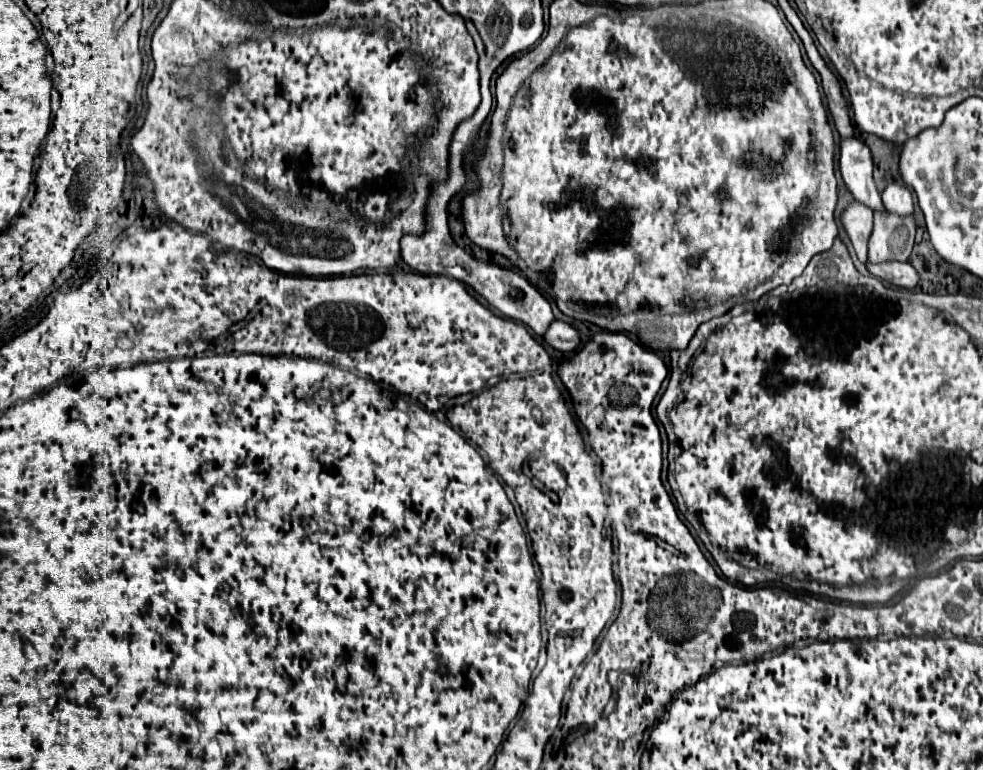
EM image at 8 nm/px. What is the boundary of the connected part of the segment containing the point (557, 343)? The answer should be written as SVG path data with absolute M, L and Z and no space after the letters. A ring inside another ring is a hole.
M554 319L554 323L550 323L550 329L546 329L544 341L558 351L574 351L580 339L578 339L578 331L572 325Z

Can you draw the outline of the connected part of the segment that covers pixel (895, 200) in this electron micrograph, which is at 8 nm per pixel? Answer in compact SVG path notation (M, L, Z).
M888 183L886 189L882 191L882 203L886 211L896 213L896 215L912 215L914 205L912 205L912 195L902 183Z

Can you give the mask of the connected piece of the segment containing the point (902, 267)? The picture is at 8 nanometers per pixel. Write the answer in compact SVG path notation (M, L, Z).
M866 261L868 271L882 279L888 281L896 287L904 287L904 289L912 289L918 283L918 273L910 263L900 263L900 261L890 261L890 263L870 263Z

